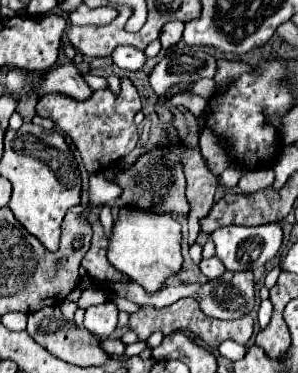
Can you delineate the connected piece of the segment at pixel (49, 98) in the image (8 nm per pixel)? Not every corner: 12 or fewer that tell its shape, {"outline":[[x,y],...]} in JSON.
{"outline":[[43,95],[37,115],[71,137],[87,171],[117,165],[137,143],[141,99]]}

